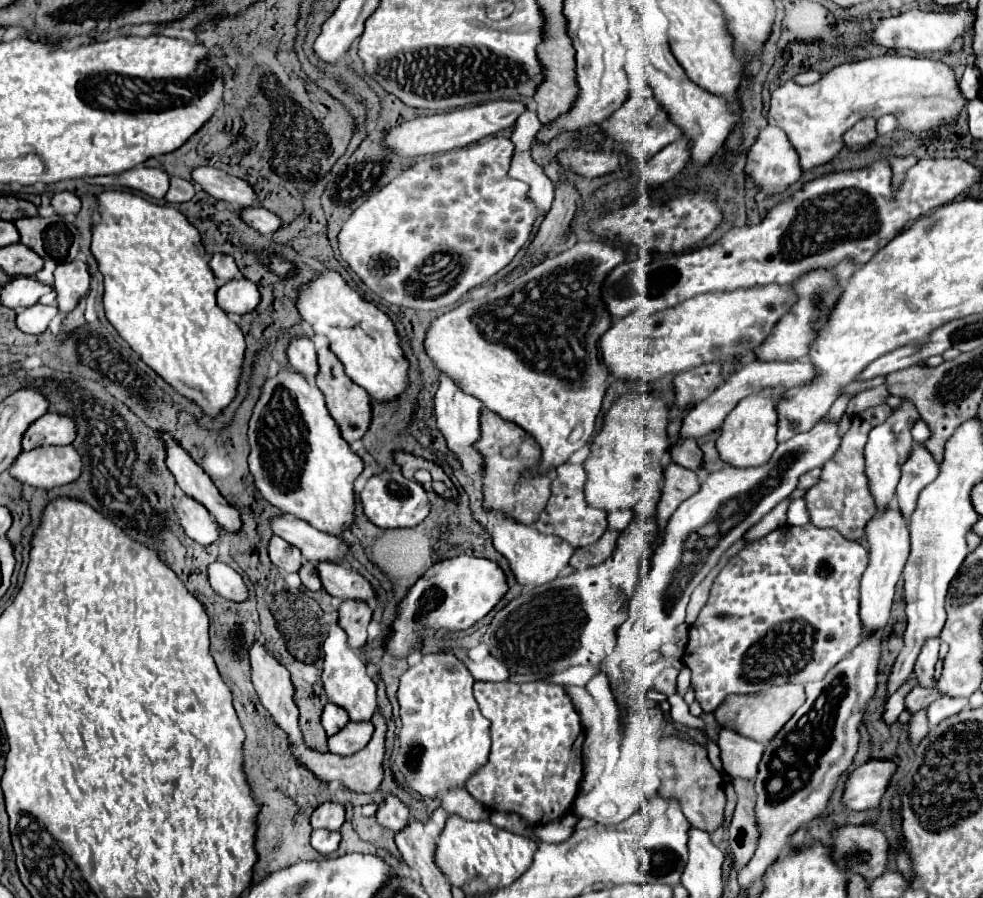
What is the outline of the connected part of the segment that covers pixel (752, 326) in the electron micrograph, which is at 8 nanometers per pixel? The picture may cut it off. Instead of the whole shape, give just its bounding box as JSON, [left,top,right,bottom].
[598,285,794,383]

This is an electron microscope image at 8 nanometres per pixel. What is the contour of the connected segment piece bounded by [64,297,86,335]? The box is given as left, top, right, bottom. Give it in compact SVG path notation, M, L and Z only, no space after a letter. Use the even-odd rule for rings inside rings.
M86 297L80 301L80 305L68 315L68 319L64 321L64 333L72 333L76 327L80 327L84 323L84 307L86 307Z

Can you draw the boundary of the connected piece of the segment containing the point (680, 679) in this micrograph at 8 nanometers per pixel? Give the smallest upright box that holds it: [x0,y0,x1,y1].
[677,667,691,697]

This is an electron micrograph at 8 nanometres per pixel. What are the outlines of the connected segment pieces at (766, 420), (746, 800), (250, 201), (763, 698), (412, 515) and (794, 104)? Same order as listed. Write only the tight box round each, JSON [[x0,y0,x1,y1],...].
[[718,387,786,467],[730,779,758,869],[192,167,258,207],[716,685,806,743],[360,471,430,529],[768,55,966,169]]

